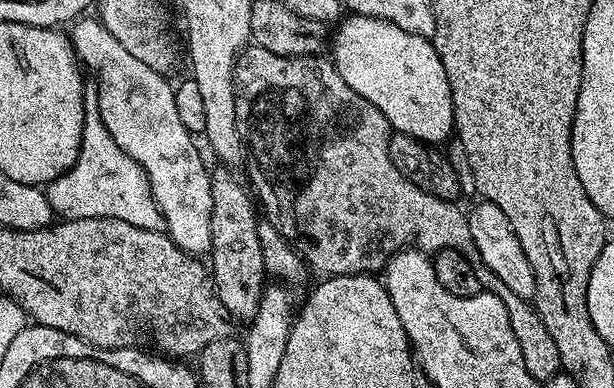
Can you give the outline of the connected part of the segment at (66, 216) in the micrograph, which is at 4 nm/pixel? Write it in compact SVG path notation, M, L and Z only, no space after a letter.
M94 86L84 87L84 134L80 154L63 176L45 185L44 191L55 217L62 220L120 218L120 222L132 222L132 226L153 232L163 227L162 212L154 200L146 171L112 142L112 134L108 134L100 116L98 90Z

